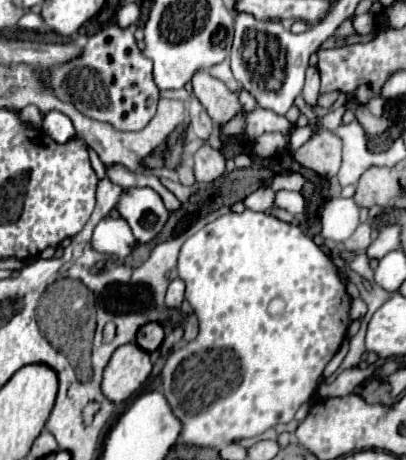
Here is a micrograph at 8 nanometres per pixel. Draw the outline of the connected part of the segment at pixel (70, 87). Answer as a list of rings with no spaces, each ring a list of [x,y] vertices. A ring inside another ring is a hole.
[[[108,25],[92,35],[82,57],[44,69],[44,77],[50,79],[60,99],[74,103],[78,111],[92,119],[112,123],[120,131],[142,129],[154,117],[160,99],[160,91],[152,83],[152,61],[142,55],[132,31],[118,25]]]

